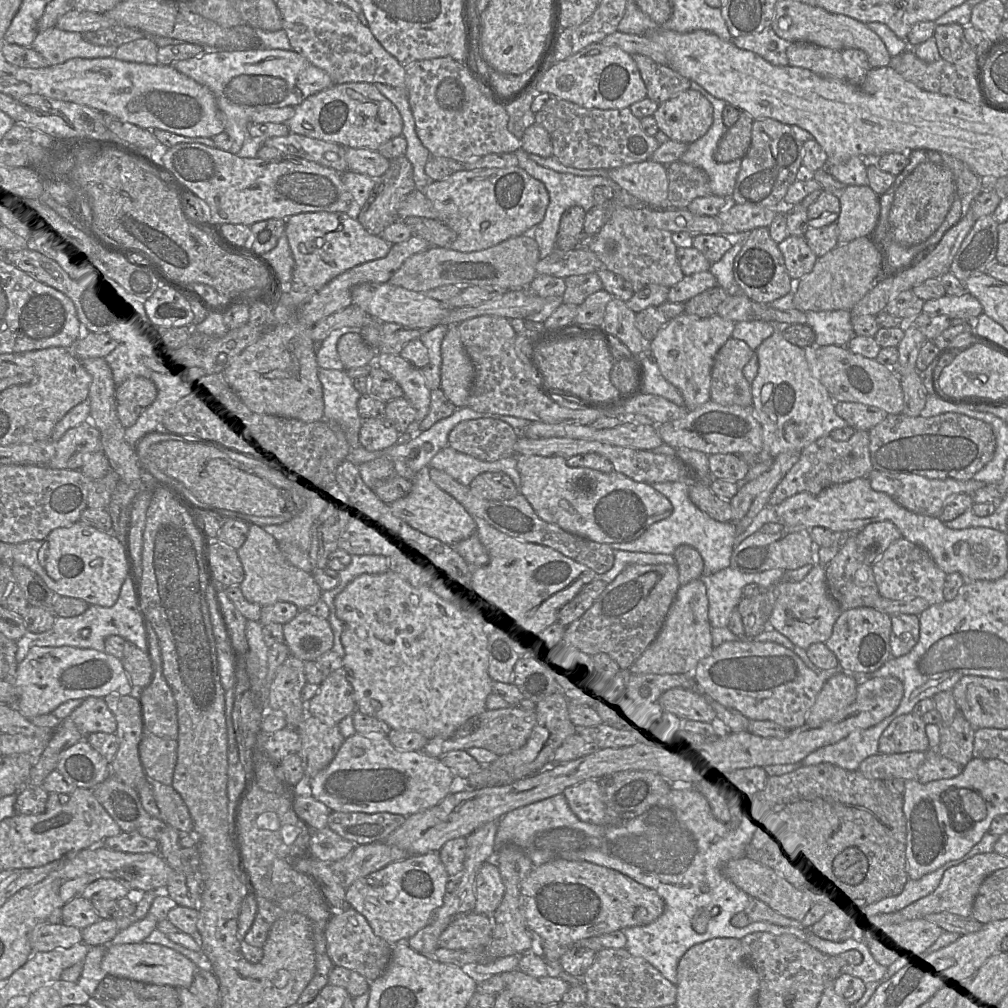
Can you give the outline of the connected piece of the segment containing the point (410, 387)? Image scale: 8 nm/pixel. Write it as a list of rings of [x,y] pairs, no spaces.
[[[377,353],[375,366],[388,372],[400,385],[404,397],[416,410],[415,420],[406,432],[411,439],[419,433],[419,425],[428,415],[431,402],[431,390],[426,384],[421,369],[402,358],[399,354]]]

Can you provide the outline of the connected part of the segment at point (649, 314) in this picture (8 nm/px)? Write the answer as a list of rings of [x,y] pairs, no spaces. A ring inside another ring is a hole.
[[[665,302],[658,306],[649,306],[636,313],[635,324],[642,336],[652,341],[660,328],[678,315],[684,314],[684,303]]]

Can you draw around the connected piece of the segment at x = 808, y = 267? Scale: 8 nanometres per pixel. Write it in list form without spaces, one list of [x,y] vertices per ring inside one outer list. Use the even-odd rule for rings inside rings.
[[[788,236],[778,244],[790,278],[798,281],[810,273],[818,257],[809,248],[804,237]]]

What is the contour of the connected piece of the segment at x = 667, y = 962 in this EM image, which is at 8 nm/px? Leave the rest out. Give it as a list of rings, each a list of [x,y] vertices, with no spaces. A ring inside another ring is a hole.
[[[673,784],[671,791],[667,795],[667,797],[662,802],[662,807],[669,808],[674,813],[674,822],[670,825],[652,825],[647,822],[647,812],[641,816],[636,818],[623,821],[620,824],[616,825],[596,825],[587,822],[581,821],[570,809],[567,799],[564,793],[557,794],[550,798],[535,802],[533,804],[529,804],[527,806],[512,810],[505,814],[502,818],[498,820],[498,828],[495,837],[495,846],[496,852],[503,847],[504,845],[515,845],[519,847],[531,860],[533,867],[540,866],[547,862],[557,859],[563,859],[568,861],[588,861],[600,866],[605,866],[607,868],[611,868],[617,870],[618,872],[630,877],[631,879],[635,880],[636,882],[654,889],[664,900],[665,902],[665,910],[662,915],[657,918],[655,921],[651,922],[650,924],[643,925],[643,926],[634,926],[623,929],[623,933],[627,938],[627,943],[625,949],[636,957],[641,957],[653,965],[660,973],[671,983],[677,985],[677,966],[681,959],[681,957],[685,954],[685,952],[691,948],[692,946],[713,939],[713,938],[737,938],[742,939],[746,935],[754,933],[754,932],[769,932],[775,935],[780,934],[789,934],[789,930],[783,926],[771,925],[771,923],[766,921],[757,921],[753,922],[744,927],[735,927],[731,924],[731,919],[733,916],[739,912],[742,912],[749,903],[750,895],[746,892],[741,890],[737,887],[730,879],[728,879],[722,872],[724,865],[729,862],[730,860],[737,859],[740,857],[745,857],[746,849],[752,839],[754,833],[754,820],[753,816],[751,815],[750,804],[739,804],[739,812],[738,812],[738,820],[736,826],[727,826],[726,823],[722,823],[721,821],[717,820],[713,815],[711,808],[709,806],[708,801],[698,790],[696,790],[692,785],[681,785],[681,784]],[[701,885],[707,885],[707,891],[702,892]],[[713,907],[718,907],[719,911],[716,915],[713,915],[713,911],[711,913],[711,909]],[[705,909],[710,911],[710,919],[708,922],[708,926],[705,932],[698,933],[693,928],[693,917],[695,913],[700,910]]]

